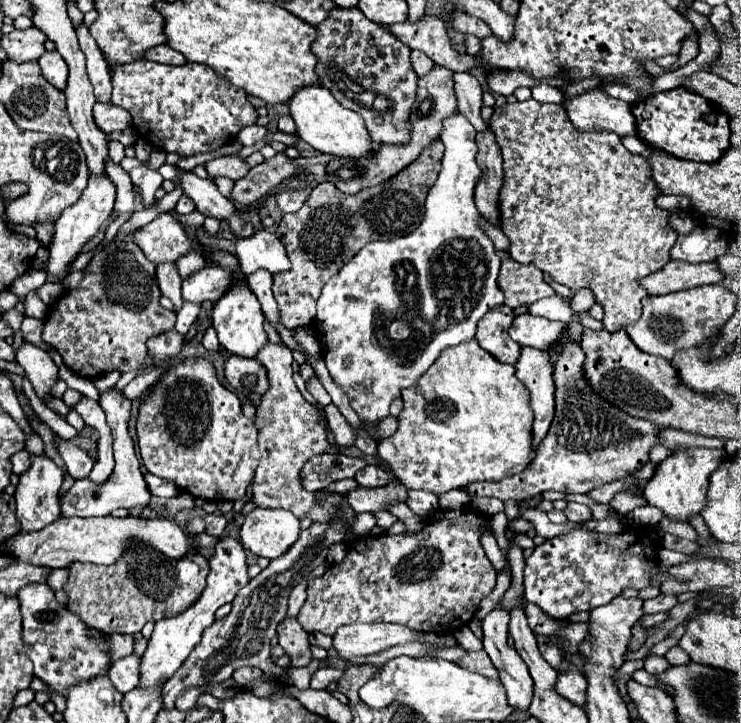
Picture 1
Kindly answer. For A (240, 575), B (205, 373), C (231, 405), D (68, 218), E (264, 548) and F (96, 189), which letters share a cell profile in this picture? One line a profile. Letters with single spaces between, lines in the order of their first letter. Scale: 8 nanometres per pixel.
A
B C
D F
E

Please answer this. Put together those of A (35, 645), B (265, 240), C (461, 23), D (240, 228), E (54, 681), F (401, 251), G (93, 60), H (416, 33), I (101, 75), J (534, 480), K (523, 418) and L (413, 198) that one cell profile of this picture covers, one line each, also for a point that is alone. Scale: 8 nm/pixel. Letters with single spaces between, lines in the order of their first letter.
A E
B
C
D
F
G I
H
J
K
L

